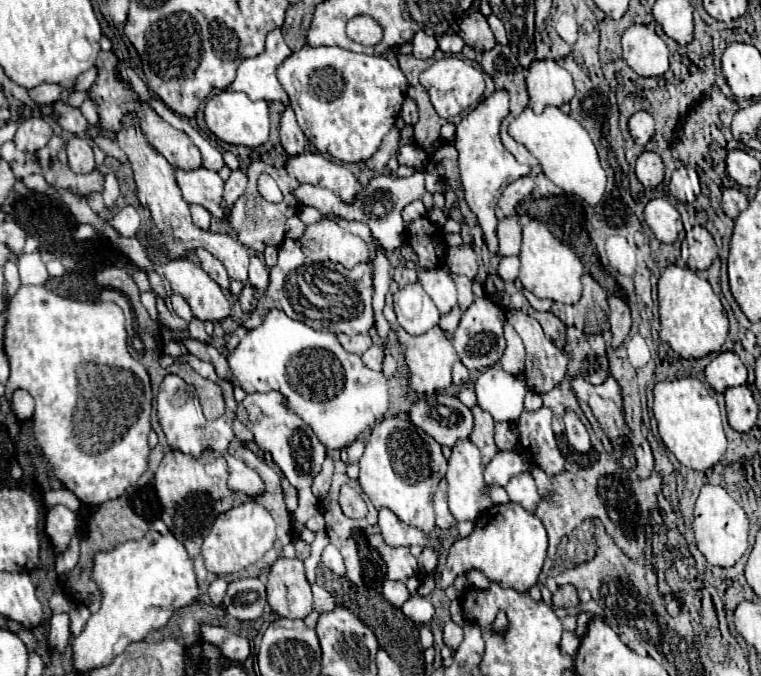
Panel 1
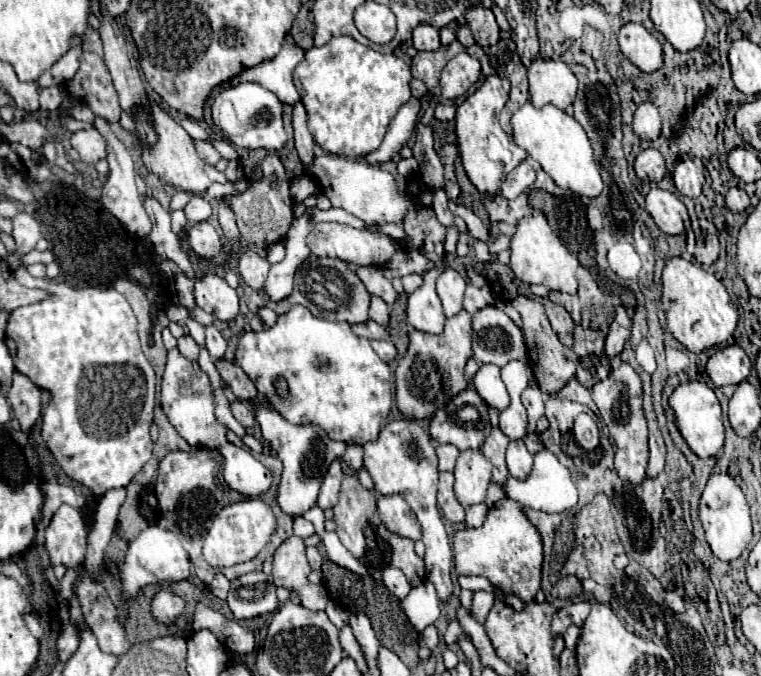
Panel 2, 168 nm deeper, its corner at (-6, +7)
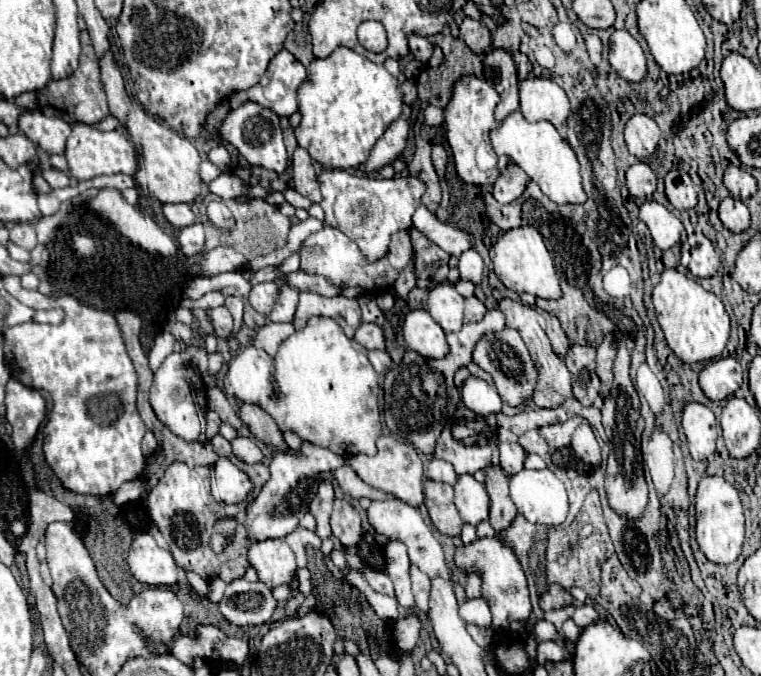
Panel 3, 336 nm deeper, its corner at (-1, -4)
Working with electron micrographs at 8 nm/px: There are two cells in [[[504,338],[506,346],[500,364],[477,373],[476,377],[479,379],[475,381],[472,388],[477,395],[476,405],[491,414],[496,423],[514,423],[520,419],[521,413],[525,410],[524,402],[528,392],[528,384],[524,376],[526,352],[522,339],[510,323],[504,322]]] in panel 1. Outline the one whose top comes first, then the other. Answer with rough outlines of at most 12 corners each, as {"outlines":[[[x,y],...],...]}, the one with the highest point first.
{"outlines":[[[504,322],[504,371],[525,372],[526,352],[519,334]],[[496,364],[477,373],[476,405],[517,422],[528,384]]]}

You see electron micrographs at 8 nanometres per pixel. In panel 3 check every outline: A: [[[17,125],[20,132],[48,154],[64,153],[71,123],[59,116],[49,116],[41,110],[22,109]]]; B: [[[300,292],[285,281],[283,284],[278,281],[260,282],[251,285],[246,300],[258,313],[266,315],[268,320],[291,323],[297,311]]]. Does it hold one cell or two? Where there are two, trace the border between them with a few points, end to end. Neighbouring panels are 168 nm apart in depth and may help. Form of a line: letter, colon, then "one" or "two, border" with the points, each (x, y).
A: one
B: two, border (279, 284), (276, 300), (267, 315)

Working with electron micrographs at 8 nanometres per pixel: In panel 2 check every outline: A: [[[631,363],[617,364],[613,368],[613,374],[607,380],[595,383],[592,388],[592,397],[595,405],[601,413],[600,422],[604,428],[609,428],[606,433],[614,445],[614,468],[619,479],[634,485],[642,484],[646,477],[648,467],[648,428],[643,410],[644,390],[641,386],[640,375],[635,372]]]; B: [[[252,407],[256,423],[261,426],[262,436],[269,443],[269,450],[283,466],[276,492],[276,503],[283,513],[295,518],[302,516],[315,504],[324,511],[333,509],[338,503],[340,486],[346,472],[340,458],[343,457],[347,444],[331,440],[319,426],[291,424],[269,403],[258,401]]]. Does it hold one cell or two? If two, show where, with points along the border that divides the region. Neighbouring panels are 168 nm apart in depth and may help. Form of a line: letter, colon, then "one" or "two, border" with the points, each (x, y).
A: one
B: two, border (339, 459), (335, 459), (328, 466), (320, 483), (316, 503)

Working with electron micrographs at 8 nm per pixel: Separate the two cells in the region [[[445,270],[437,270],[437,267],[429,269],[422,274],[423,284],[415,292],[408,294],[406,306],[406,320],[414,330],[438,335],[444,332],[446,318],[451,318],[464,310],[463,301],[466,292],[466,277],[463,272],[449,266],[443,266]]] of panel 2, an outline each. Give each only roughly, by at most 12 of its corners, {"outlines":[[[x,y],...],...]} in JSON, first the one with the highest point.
{"outlines":[[[449,266],[436,278],[446,318],[464,310],[466,277]],[[437,267],[408,294],[406,320],[438,335],[446,317],[436,292]]]}

